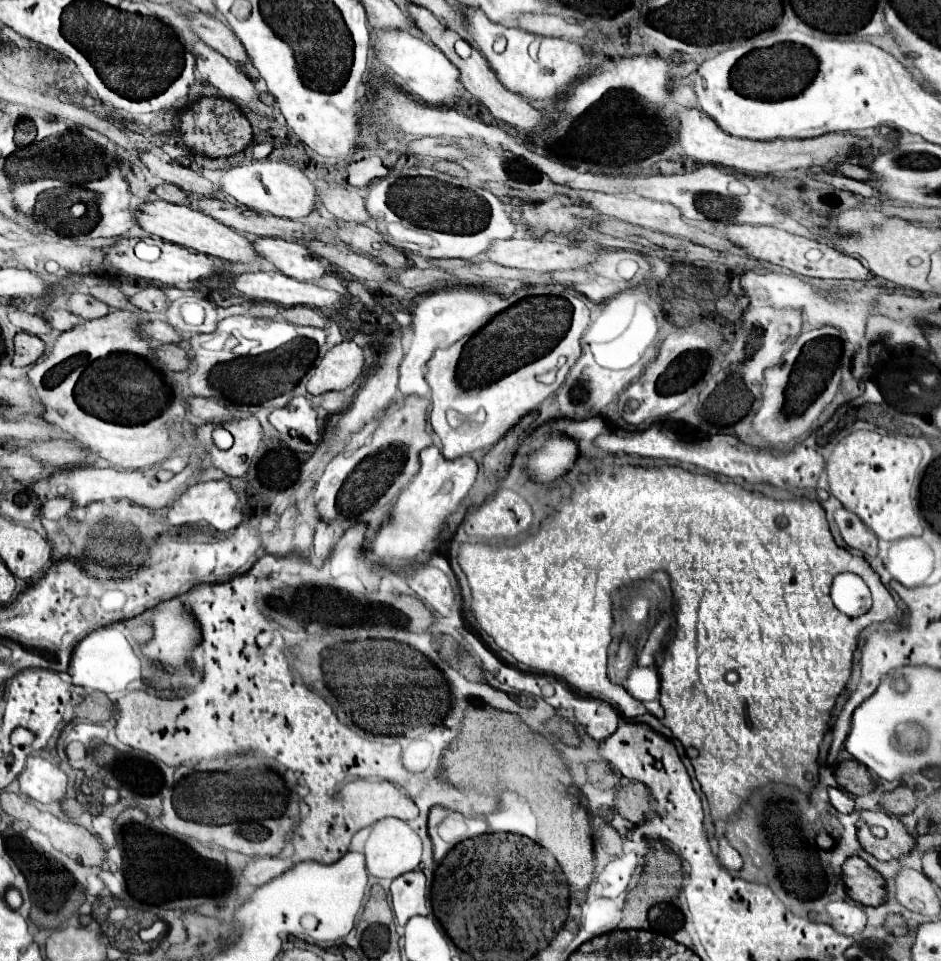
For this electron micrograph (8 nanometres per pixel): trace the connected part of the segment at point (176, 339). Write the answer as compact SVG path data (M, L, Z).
M154 321L154 327L142 327L150 337L154 337L154 339L158 339L158 341L164 341L164 343L180 343L180 341L184 341L184 337L182 337L182 333L180 331L176 331L172 325L168 325L168 323L162 323L162 321Z

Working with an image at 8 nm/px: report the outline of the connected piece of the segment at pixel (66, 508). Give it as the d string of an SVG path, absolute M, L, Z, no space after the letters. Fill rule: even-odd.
M48 499L42 505L42 515L48 517L48 519L60 519L66 513L70 513L70 509L72 509L70 503L64 501L64 499Z

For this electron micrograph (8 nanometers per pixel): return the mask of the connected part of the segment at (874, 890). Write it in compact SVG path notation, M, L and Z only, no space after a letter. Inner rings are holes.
M860 857L846 859L842 871L844 871L844 883L850 899L870 907L878 907L884 903L886 897L884 879L864 859Z

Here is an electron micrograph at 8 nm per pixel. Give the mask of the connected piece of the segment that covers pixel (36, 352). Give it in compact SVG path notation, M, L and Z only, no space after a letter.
M18 333L14 339L16 345L16 355L14 355L14 365L16 367L26 367L36 363L44 355L44 341L40 337L28 335L28 333Z

